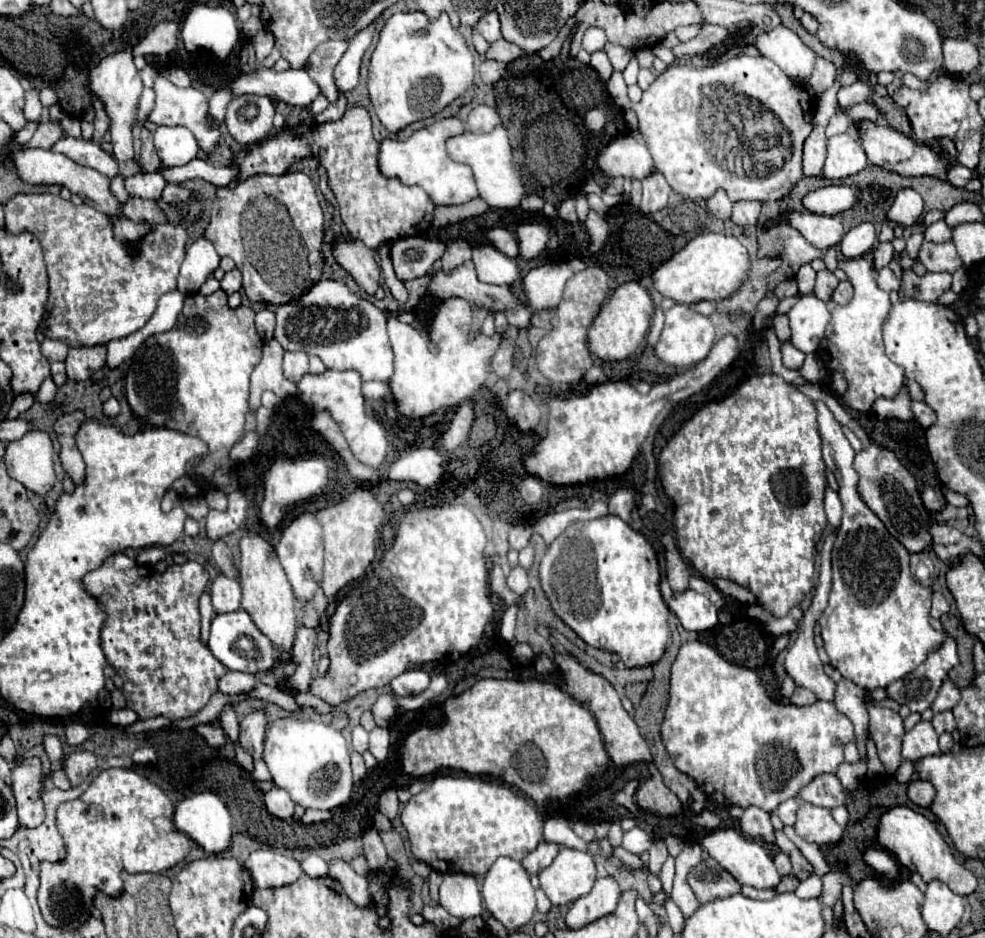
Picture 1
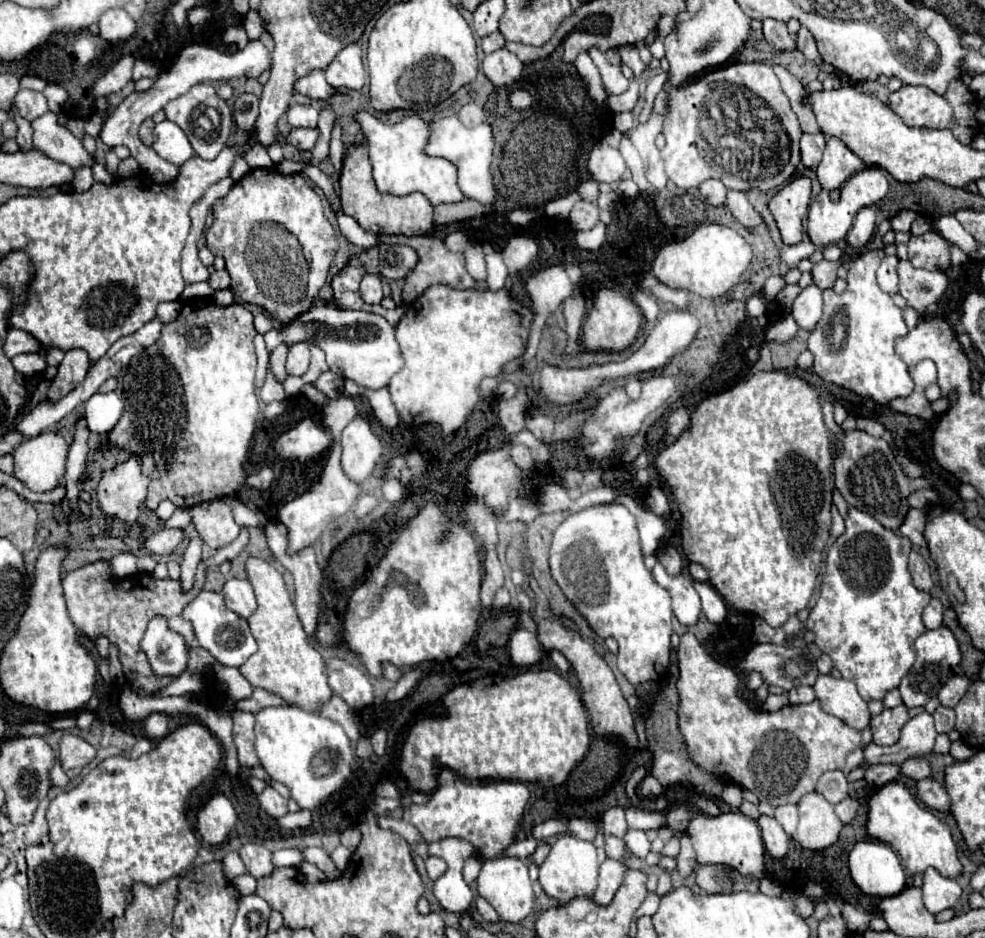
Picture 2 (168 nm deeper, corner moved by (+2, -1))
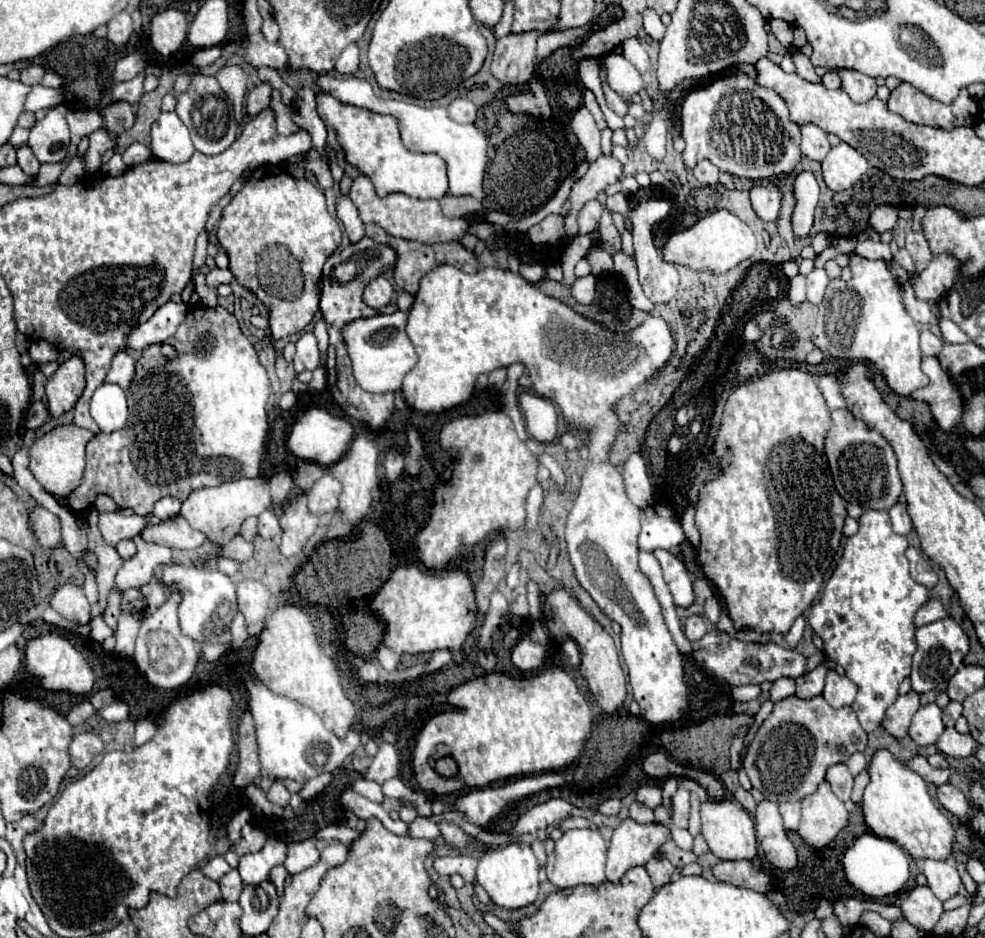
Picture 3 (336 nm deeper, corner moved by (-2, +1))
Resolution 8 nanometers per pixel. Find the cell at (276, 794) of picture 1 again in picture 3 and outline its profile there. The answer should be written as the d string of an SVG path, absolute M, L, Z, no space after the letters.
M275 781L275 783L271 785L271 789L267 791L267 799L269 799L271 803L279 805L279 807L287 807L287 805L289 805L289 791L287 791L279 781Z

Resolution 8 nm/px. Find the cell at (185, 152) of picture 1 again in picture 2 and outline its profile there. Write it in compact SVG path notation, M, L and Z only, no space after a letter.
M165 119L165 121L155 125L153 135L155 135L153 149L163 159L167 159L175 165L183 165L187 159L191 159L195 155L187 135L181 131L181 127L177 123L171 123Z

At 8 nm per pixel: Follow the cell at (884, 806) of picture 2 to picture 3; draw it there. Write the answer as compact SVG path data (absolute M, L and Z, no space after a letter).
M877 751L869 765L871 781L863 795L863 813L867 827L879 835L901 845L913 859L945 861L953 853L955 829L943 811L931 801L927 785L921 775L903 767L889 751Z

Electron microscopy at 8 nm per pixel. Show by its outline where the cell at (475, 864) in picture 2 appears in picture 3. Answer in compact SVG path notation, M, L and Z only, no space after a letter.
M449 855L449 857L435 857L435 871L439 875L455 875L459 873L467 883L475 883L475 869L479 859L465 857L465 855Z

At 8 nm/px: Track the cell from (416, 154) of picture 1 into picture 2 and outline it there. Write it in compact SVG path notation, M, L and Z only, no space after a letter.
M357 111L355 121L365 135L369 161L373 165L373 179L379 193L409 195L419 191L431 201L431 205L457 203L463 199L463 193L457 187L457 167L451 161L429 157L423 153L429 139L429 127L421 117L405 117L399 123L389 125L367 111Z

